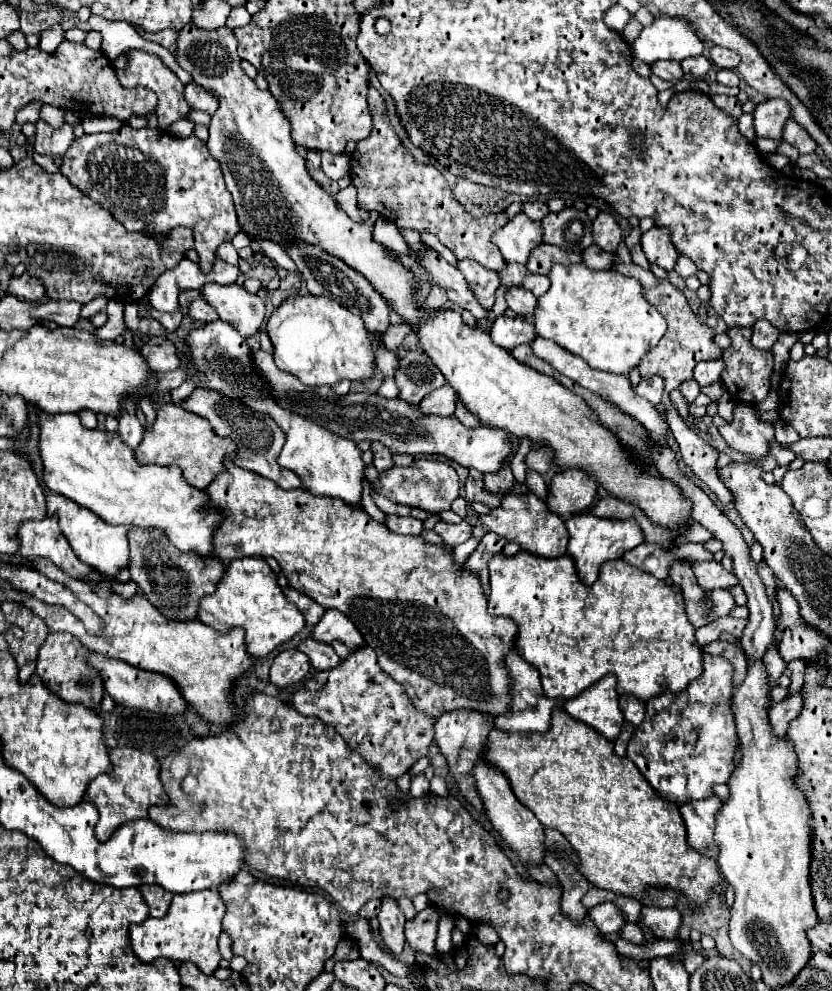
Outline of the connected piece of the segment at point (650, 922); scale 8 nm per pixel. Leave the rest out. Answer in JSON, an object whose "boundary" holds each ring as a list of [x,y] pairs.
{"boundary":[[[640,908],[640,926],[652,930],[656,936],[666,938],[666,940],[674,940],[678,936],[678,928],[680,928],[680,912],[674,908]]]}

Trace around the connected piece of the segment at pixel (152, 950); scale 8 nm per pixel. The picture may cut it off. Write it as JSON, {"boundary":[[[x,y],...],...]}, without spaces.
{"boundary":[[[206,890],[206,892],[188,892],[188,894],[176,894],[170,910],[164,918],[148,918],[142,924],[130,926],[130,940],[134,954],[142,962],[152,962],[156,958],[168,958],[168,960],[180,960],[180,962],[192,962],[196,964],[204,974],[214,974],[218,968],[222,956],[218,952],[218,936],[222,932],[222,916],[224,916],[224,904],[218,892]]]}

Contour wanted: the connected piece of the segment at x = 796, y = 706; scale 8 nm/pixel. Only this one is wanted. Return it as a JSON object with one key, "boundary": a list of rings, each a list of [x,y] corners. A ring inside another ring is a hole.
{"boundary":[[[802,690],[794,692],[792,696],[788,696],[786,700],[772,704],[770,708],[770,722],[774,728],[776,736],[784,736],[788,724],[802,712],[804,708],[804,700],[802,700]]]}

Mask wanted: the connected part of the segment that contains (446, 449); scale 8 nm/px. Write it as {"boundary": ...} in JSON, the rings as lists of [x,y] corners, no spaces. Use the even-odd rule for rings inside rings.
{"boundary":[[[264,350],[252,352],[254,366],[266,376],[274,398],[290,412],[298,412],[300,416],[310,416],[316,424],[322,424],[324,428],[330,428],[338,436],[346,436],[352,442],[360,440],[378,440],[386,448],[398,454],[440,454],[464,468],[476,468],[480,472],[498,472],[508,456],[512,454],[514,446],[510,442],[510,436],[502,432],[490,432],[490,428],[466,428],[456,416],[426,416],[420,412],[418,406],[406,404],[402,398],[386,400],[378,394],[346,394],[336,396],[332,388],[306,388],[300,384],[296,376],[290,376],[282,372],[274,360],[272,354]],[[488,434],[488,442],[486,436]]]}

